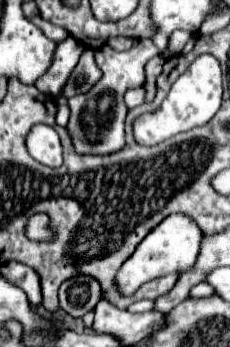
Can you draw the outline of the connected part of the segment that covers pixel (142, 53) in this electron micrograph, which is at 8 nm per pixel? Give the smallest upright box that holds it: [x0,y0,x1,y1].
[66,40,158,156]

